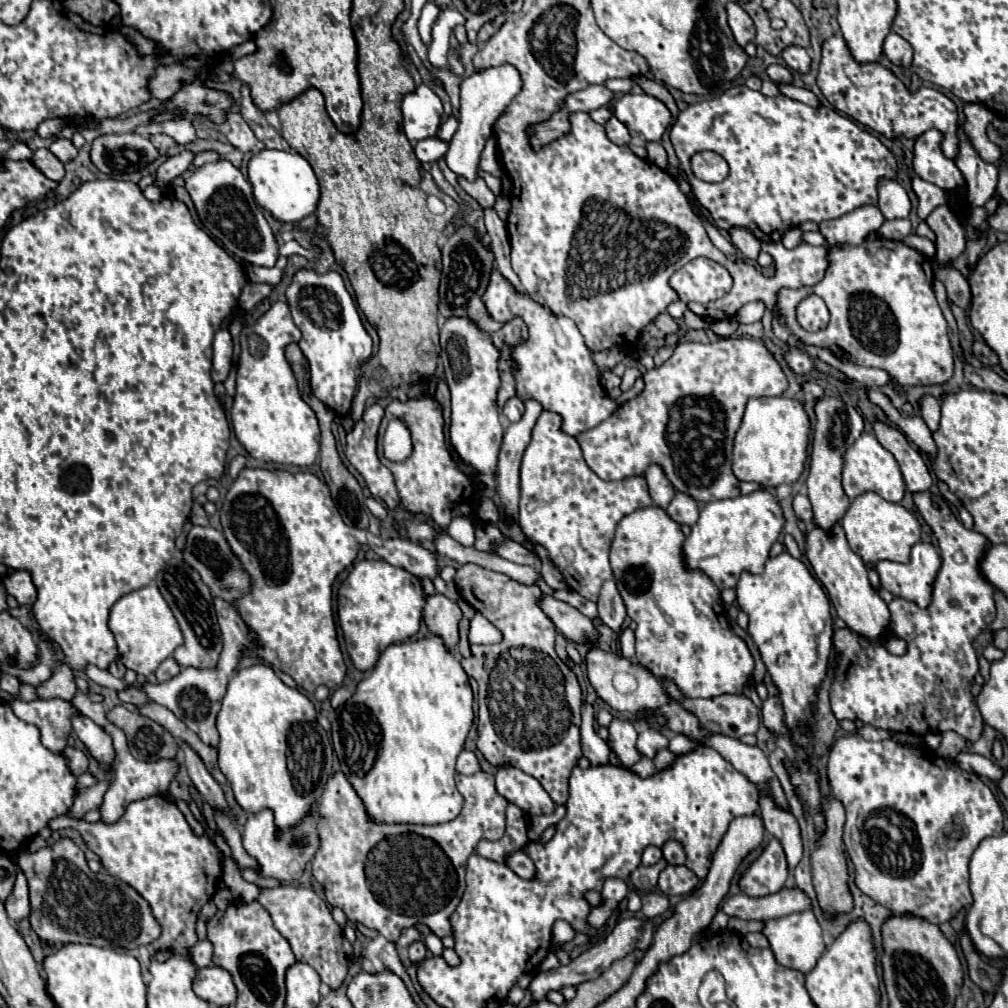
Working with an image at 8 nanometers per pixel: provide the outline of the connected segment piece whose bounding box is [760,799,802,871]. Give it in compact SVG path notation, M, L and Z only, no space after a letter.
M760 799L760 815L766 831L770 831L782 843L788 859L788 869L792 871L802 859L802 839L794 815L790 811L776 811L768 799Z

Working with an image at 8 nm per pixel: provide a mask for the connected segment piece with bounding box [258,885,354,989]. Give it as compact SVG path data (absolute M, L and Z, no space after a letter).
M278 885L276 889L262 889L258 903L268 911L268 915L274 921L274 927L290 943L296 955L296 961L304 961L310 967L314 967L322 983L326 983L330 989L340 987L354 959L354 951L348 939L344 937L340 925L332 919L328 903L320 899L312 889L292 887L292 885Z

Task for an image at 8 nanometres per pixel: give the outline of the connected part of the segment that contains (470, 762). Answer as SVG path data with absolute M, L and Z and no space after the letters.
M464 749L464 751L458 755L456 771L458 771L458 773L462 773L462 775L472 775L472 773L480 771L480 765L478 765L478 759L476 759L474 751Z

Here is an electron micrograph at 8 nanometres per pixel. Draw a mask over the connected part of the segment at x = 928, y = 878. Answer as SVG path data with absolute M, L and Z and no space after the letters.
M852 733L846 737L840 737L828 757L828 781L830 781L830 789L832 795L836 799L842 801L842 805L846 807L846 823L844 823L844 845L848 851L850 861L854 863L854 883L856 887L866 893L870 899L874 899L876 903L884 905L886 909L894 911L896 915L914 915L914 917L922 917L934 925L940 925L944 921L950 921L960 909L964 909L966 905L972 903L972 895L970 895L970 879L968 879L968 863L970 857L974 853L974 849L978 847L978 843L986 837L992 835L1000 835L1002 829L1002 809L994 797L994 793L990 791L990 787L976 775L976 773L968 773L964 769L960 769L956 763L948 763L948 765L938 765L934 755L928 755L922 749L914 749L914 747L904 747L892 739L884 739L884 741L866 741L862 735Z

